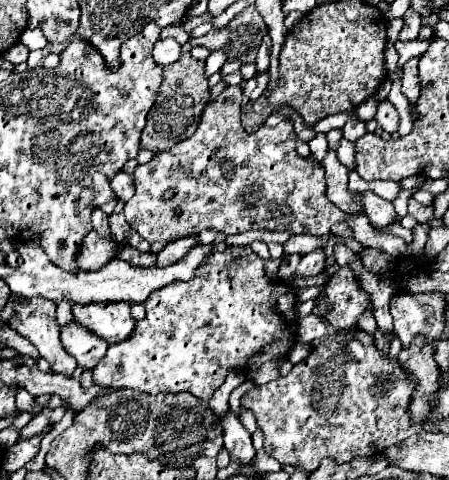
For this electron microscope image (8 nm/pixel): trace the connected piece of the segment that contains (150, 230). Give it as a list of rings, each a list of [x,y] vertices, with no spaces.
[[[226,86],[226,90],[224,90],[218,98],[210,100],[210,102],[204,106],[204,112],[202,112],[202,116],[200,116],[198,128],[196,128],[196,132],[194,132],[190,138],[186,138],[186,140],[174,144],[174,148],[170,148],[170,150],[166,150],[166,152],[154,154],[154,158],[152,158],[150,162],[138,164],[138,166],[136,166],[136,170],[134,170],[136,194],[126,202],[126,206],[124,206],[124,218],[126,218],[126,222],[128,222],[144,240],[148,240],[150,244],[152,244],[152,242],[160,242],[160,240],[168,242],[168,240],[176,240],[176,238],[190,236],[190,234],[200,234],[200,232],[206,230],[206,228],[214,228],[214,230],[224,232],[224,234],[240,234],[240,232],[248,232],[248,230],[278,230],[278,232],[284,230],[284,232],[290,232],[290,234],[314,234],[314,236],[324,236],[324,234],[330,232],[332,224],[336,224],[336,222],[346,222],[348,228],[354,232],[356,240],[358,240],[362,246],[370,246],[370,248],[376,248],[376,250],[388,252],[390,256],[402,256],[402,254],[404,254],[406,242],[404,242],[402,238],[392,236],[392,234],[376,232],[376,230],[372,228],[372,224],[368,222],[366,212],[364,212],[362,216],[346,216],[346,212],[342,212],[340,208],[334,208],[334,204],[332,204],[332,202],[328,200],[328,196],[326,196],[324,168],[322,168],[320,164],[308,162],[306,158],[298,156],[296,150],[294,150],[294,136],[296,136],[296,134],[294,134],[292,120],[282,120],[280,124],[276,124],[276,126],[272,126],[272,128],[262,126],[262,128],[258,128],[258,130],[254,130],[254,132],[246,132],[246,130],[242,128],[242,122],[240,122],[240,106],[242,106],[242,86]]]

